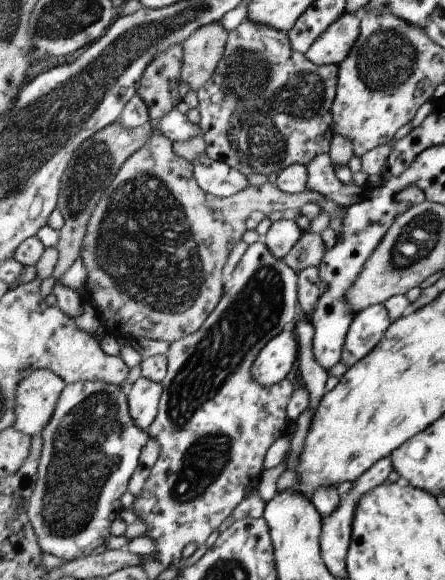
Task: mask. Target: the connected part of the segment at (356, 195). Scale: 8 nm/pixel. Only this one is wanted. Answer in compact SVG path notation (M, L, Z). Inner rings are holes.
M330 154L318 155L308 167L308 188L312 192L318 192L333 200L338 206L348 209L352 204L360 202L365 190L364 187L354 184L344 184L338 178L335 164Z

